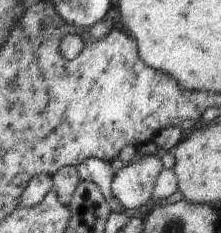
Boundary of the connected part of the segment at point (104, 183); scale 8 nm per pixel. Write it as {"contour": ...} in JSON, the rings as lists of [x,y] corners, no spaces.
{"contour":[[[86,159],[75,169],[80,175],[80,180],[90,181],[98,186],[112,213],[123,213],[126,210],[111,193],[111,181],[114,172],[107,162],[98,159]]]}

